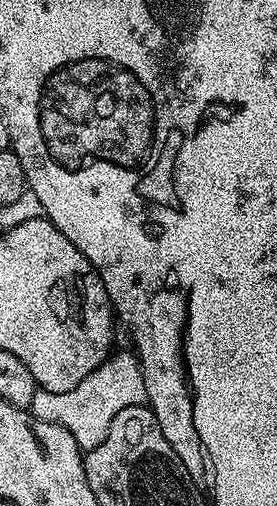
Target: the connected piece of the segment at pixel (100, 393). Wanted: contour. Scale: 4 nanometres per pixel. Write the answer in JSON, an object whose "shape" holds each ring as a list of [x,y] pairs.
{"shape":[[[125,350],[110,353],[91,376],[79,380],[71,392],[47,392],[38,389],[35,392],[35,400],[31,407],[31,413],[36,418],[42,418],[44,422],[59,424],[75,436],[75,440],[81,445],[82,451],[88,452],[99,448],[103,440],[107,440],[107,428],[111,428],[111,420],[123,412],[123,408],[143,406],[147,402],[147,388],[143,384],[141,375],[141,363],[137,361],[136,353]]]}

